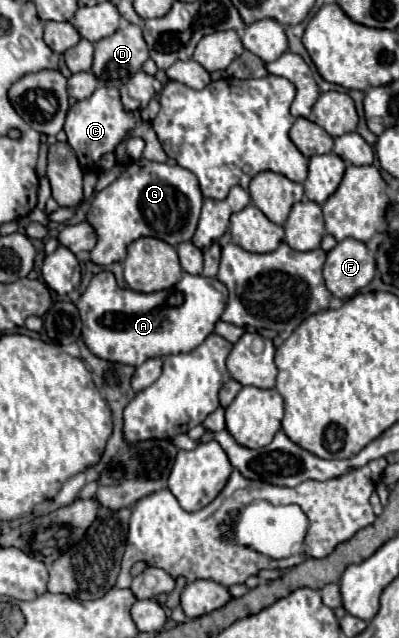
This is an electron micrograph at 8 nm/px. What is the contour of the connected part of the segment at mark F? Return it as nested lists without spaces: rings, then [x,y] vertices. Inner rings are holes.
[[[347,238],[343,242],[337,242],[337,246],[327,252],[327,260],[323,266],[323,278],[333,296],[341,300],[351,298],[353,294],[357,294],[357,290],[365,288],[373,280],[373,276],[375,276],[375,254],[363,242]]]

